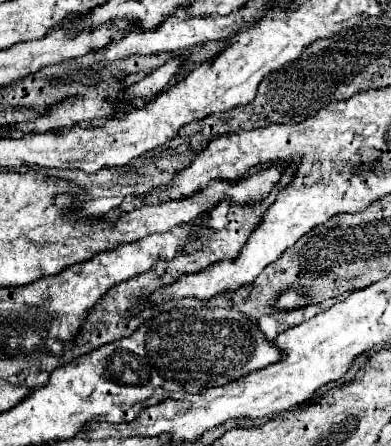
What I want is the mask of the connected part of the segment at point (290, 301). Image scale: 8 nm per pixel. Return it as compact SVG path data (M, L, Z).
M289 291L289 295L283 293L279 303L277 303L279 309L285 309L285 307L305 307L305 305L307 305L307 299L303 295L299 295L299 293L293 295L293 291Z

